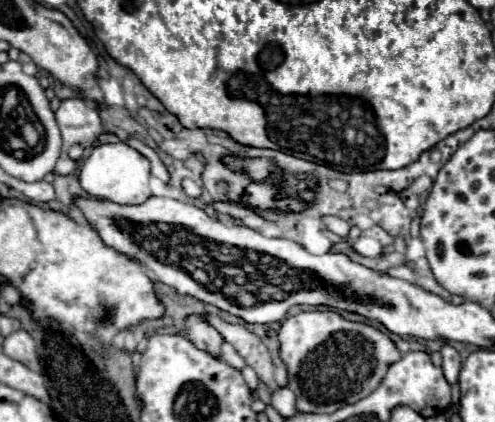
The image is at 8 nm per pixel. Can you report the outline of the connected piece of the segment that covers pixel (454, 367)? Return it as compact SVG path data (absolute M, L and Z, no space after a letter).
M444 346L442 348L442 370L444 370L444 378L448 380L448 384L456 384L458 382L458 374L460 374L460 366L462 366L462 360L460 360L460 354L450 348L450 346Z

